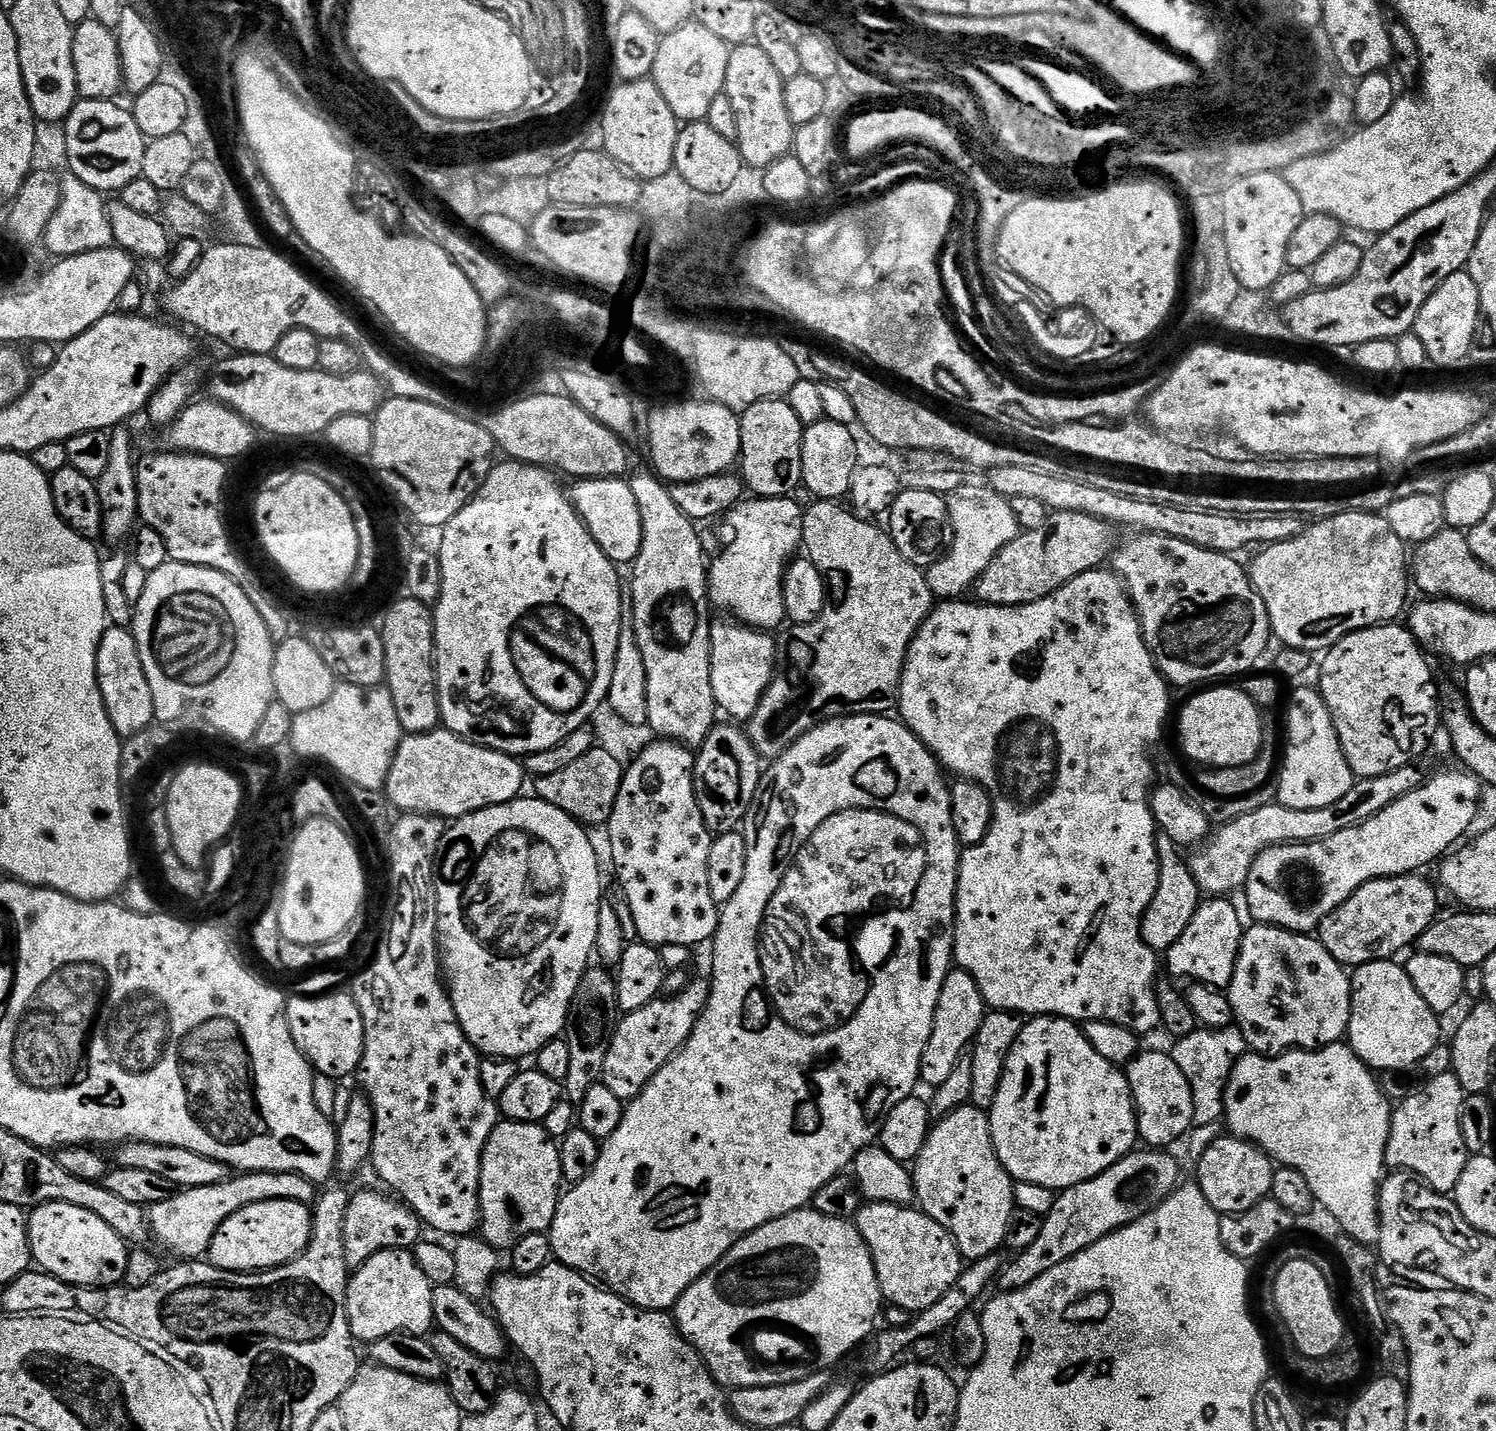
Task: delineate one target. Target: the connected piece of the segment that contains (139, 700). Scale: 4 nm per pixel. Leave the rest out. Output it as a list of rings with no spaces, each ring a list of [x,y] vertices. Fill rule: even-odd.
[[[127,627],[105,628],[98,646],[96,677],[106,714],[110,714],[110,722],[120,737],[142,734],[142,730],[153,727],[156,715],[150,682],[146,682],[146,670],[142,670],[142,658],[138,658],[138,642]]]

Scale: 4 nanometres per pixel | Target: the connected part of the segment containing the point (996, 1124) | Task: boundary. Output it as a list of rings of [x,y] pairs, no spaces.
[[[1034,1016],[1021,1027],[1020,1033],[1016,1035],[1016,1041],[1012,1044],[1002,1076],[998,1082],[998,1090],[991,1108],[987,1109],[988,1129],[994,1142],[994,1150],[1002,1162],[1002,1166],[1016,1182],[1034,1182],[1034,1186],[1046,1186],[1053,1190],[1073,1188],[1098,1174],[1102,1174],[1114,1162],[1118,1162],[1123,1156],[1133,1151],[1138,1144],[1138,1133],[1136,1131],[1136,1107],[1132,1105],[1132,1091],[1128,1085],[1127,1075],[1117,1065],[1106,1062],[1094,1046],[1084,1037],[1081,1025],[1075,1020],[1067,1020],[1061,1016]]]

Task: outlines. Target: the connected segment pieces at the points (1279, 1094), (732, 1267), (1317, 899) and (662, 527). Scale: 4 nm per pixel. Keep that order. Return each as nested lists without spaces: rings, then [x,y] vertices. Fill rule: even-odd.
[[[1347,1043],[1328,1044],[1325,1048],[1315,1050],[1289,1050],[1283,1056],[1245,1054],[1237,1061],[1228,1075],[1228,1081],[1224,1087],[1224,1111],[1226,1122],[1228,1120],[1227,1131],[1231,1135],[1240,1140],[1249,1140],[1250,1143],[1257,1144],[1277,1165],[1298,1170],[1298,1174],[1302,1174],[1302,1178],[1306,1178],[1310,1190],[1314,1190],[1316,1203],[1322,1205],[1330,1214],[1334,1214],[1334,1218],[1338,1218],[1338,1226],[1342,1226],[1342,1230],[1348,1235],[1349,1241],[1353,1245],[1376,1245],[1380,1233],[1380,1182],[1386,1175],[1384,1155],[1388,1145],[1394,1108],[1388,1097],[1385,1096],[1381,1081],[1374,1075],[1373,1069],[1369,1068],[1367,1064],[1363,1064],[1353,1054]]]
[[[801,1210],[766,1222],[766,1226],[737,1240],[716,1265],[682,1294],[674,1319],[684,1339],[704,1359],[712,1377],[731,1390],[789,1384],[829,1370],[873,1335],[872,1327],[876,1320],[878,1324],[881,1312],[878,1274],[855,1223],[815,1210]]]
[[[1467,770],[1459,771],[1440,772],[1429,780],[1427,777],[1414,790],[1410,790],[1410,794],[1398,798],[1393,804],[1350,830],[1338,830],[1338,834],[1330,834],[1330,838],[1307,840],[1304,844],[1275,844],[1258,854],[1256,861],[1250,866],[1248,881],[1242,889],[1242,895],[1248,899],[1248,908],[1252,911],[1251,919],[1284,928],[1287,932],[1312,934],[1334,909],[1340,908],[1342,902],[1349,900],[1368,880],[1382,876],[1416,874],[1424,870],[1420,868],[1427,864],[1435,865],[1445,853],[1455,849],[1465,839],[1464,835],[1469,835],[1476,811],[1480,808],[1480,779]]]
[[[655,471],[631,473],[630,483],[634,490],[634,498],[638,502],[638,514],[642,514],[642,550],[638,550],[638,558],[630,566],[630,583],[632,585],[632,605],[634,606],[634,630],[638,638],[638,650],[642,650],[642,662],[646,662],[646,699],[648,701],[648,723],[649,729],[656,731],[657,737],[666,740],[675,740],[677,744],[684,745],[689,750],[699,749],[700,744],[710,734],[710,730],[717,723],[718,709],[714,690],[710,686],[710,634],[712,633],[713,621],[708,620],[710,613],[710,601],[708,599],[708,564],[704,560],[704,544],[696,533],[697,525],[691,518],[678,508],[672,497],[672,489],[665,481],[656,475]]]

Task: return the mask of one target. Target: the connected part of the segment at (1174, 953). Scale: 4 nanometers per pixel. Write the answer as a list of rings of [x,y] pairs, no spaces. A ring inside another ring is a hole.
[[[1208,898],[1199,904],[1182,936],[1166,951],[1170,975],[1178,976],[1181,981],[1197,980],[1217,990],[1227,989],[1232,983],[1246,924],[1240,921],[1240,912],[1230,901],[1228,898]]]

